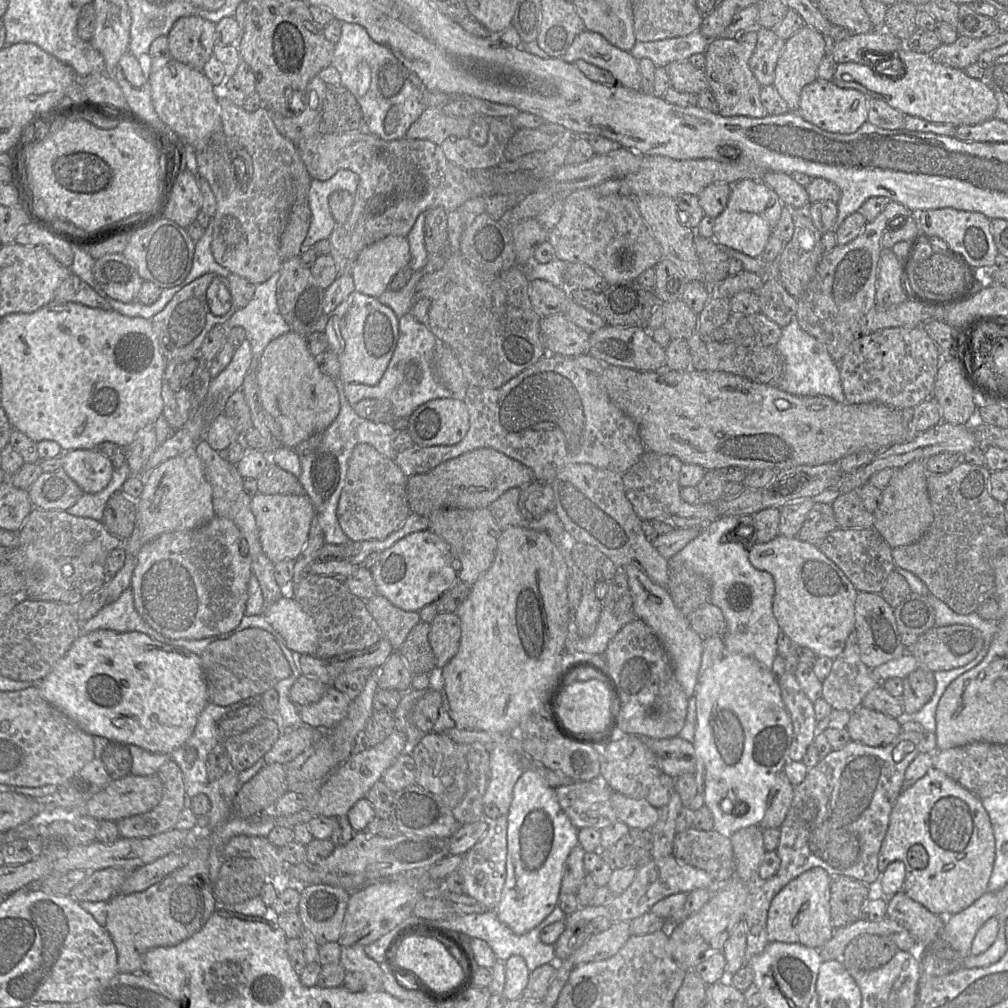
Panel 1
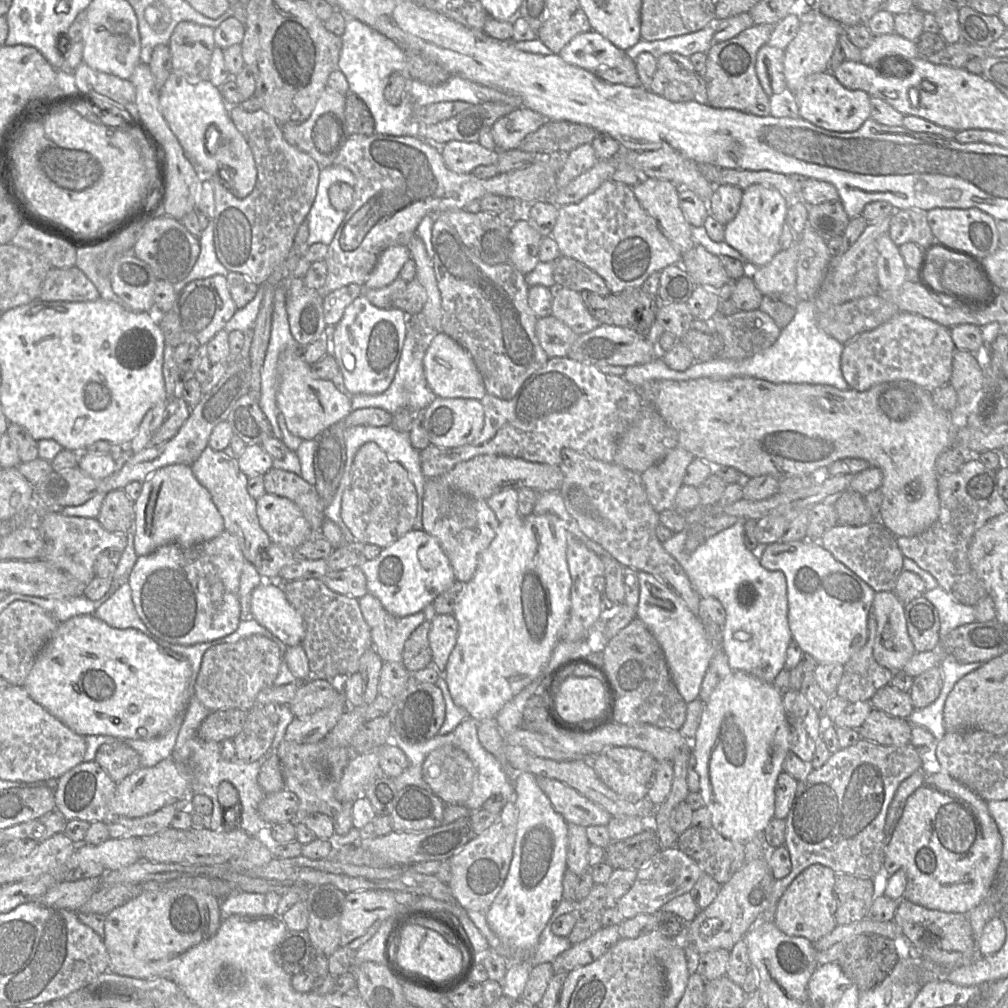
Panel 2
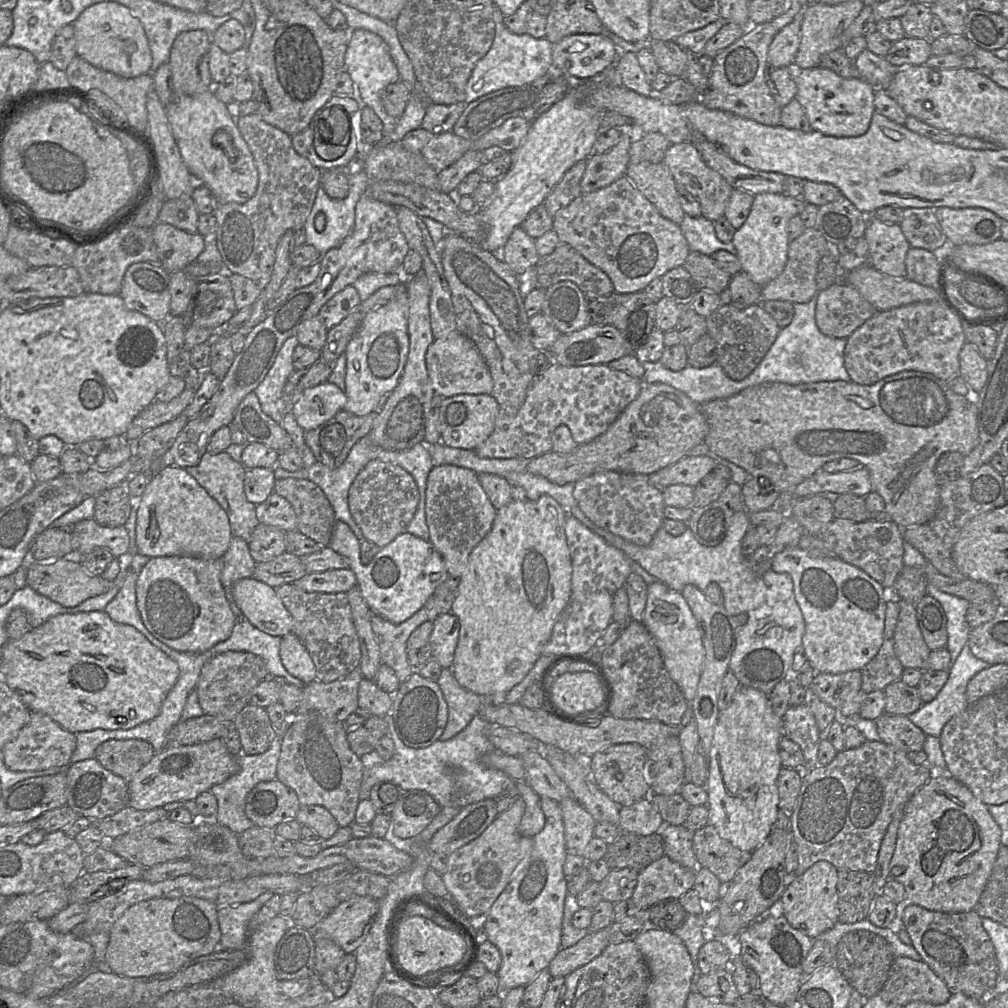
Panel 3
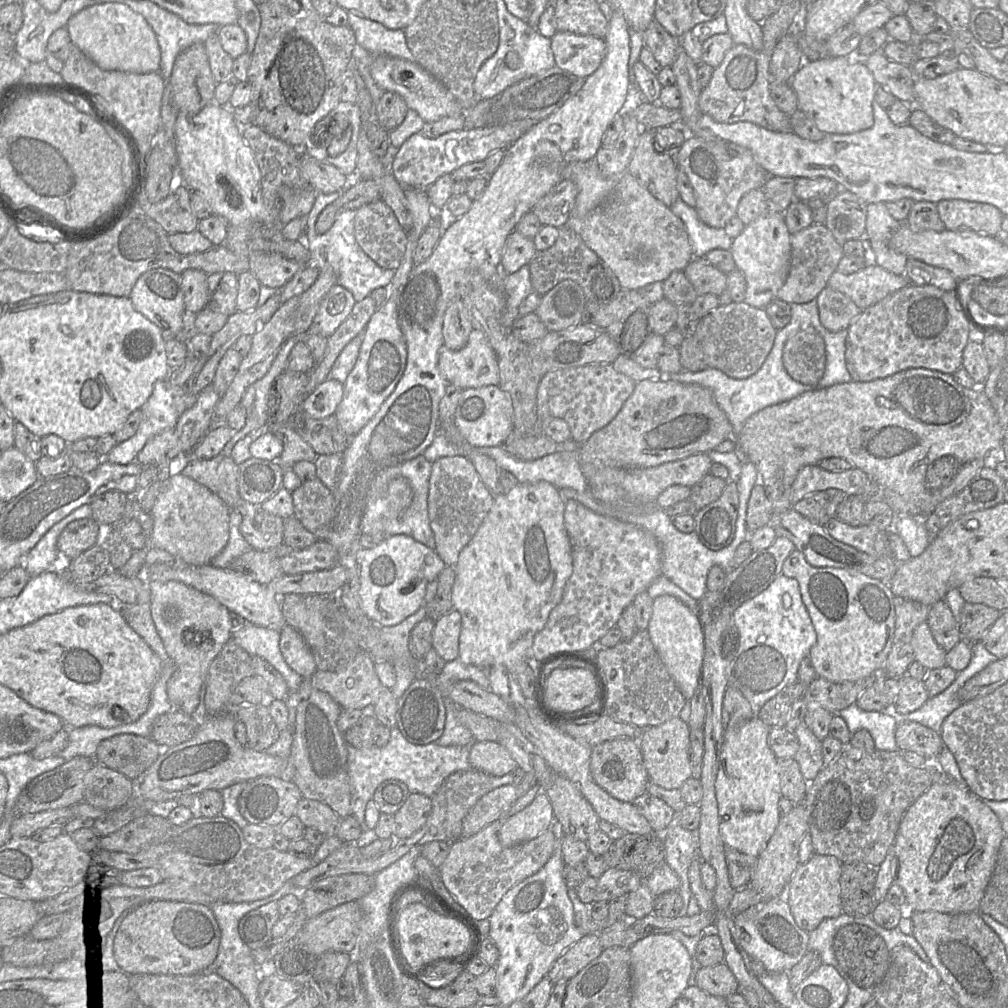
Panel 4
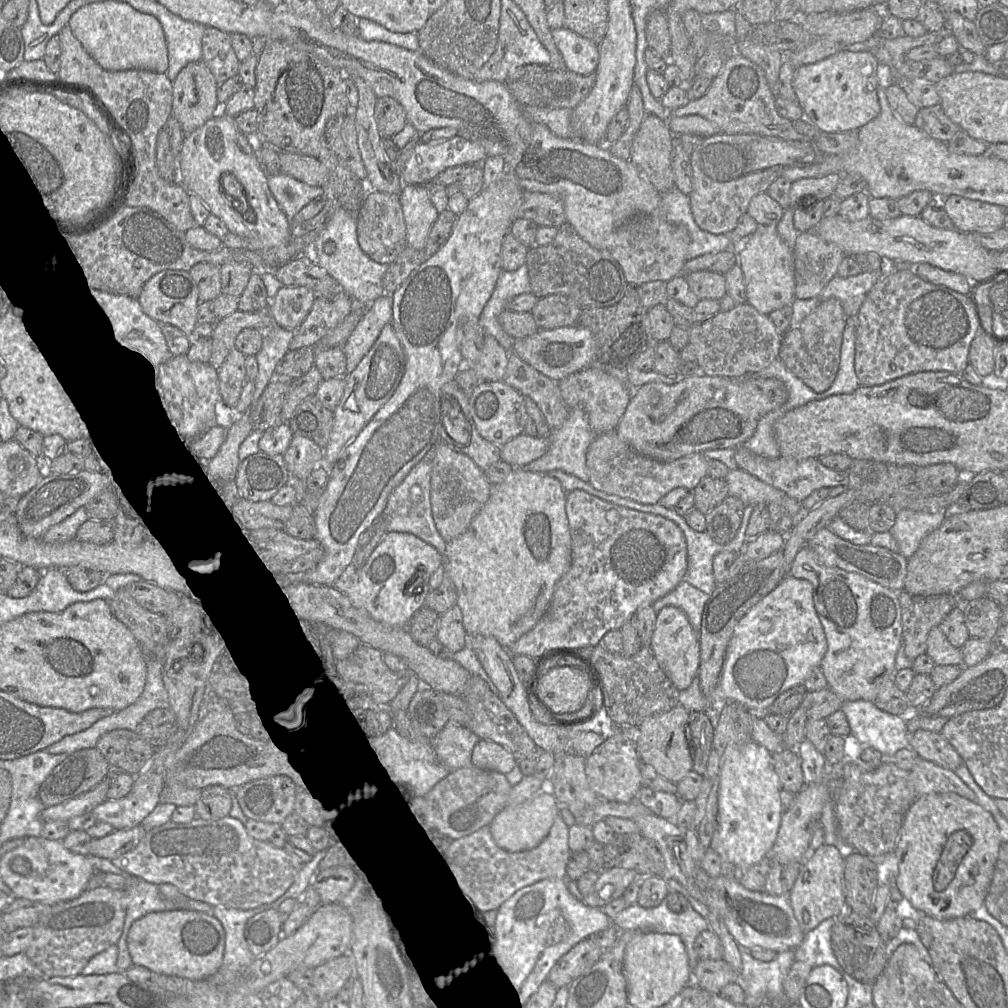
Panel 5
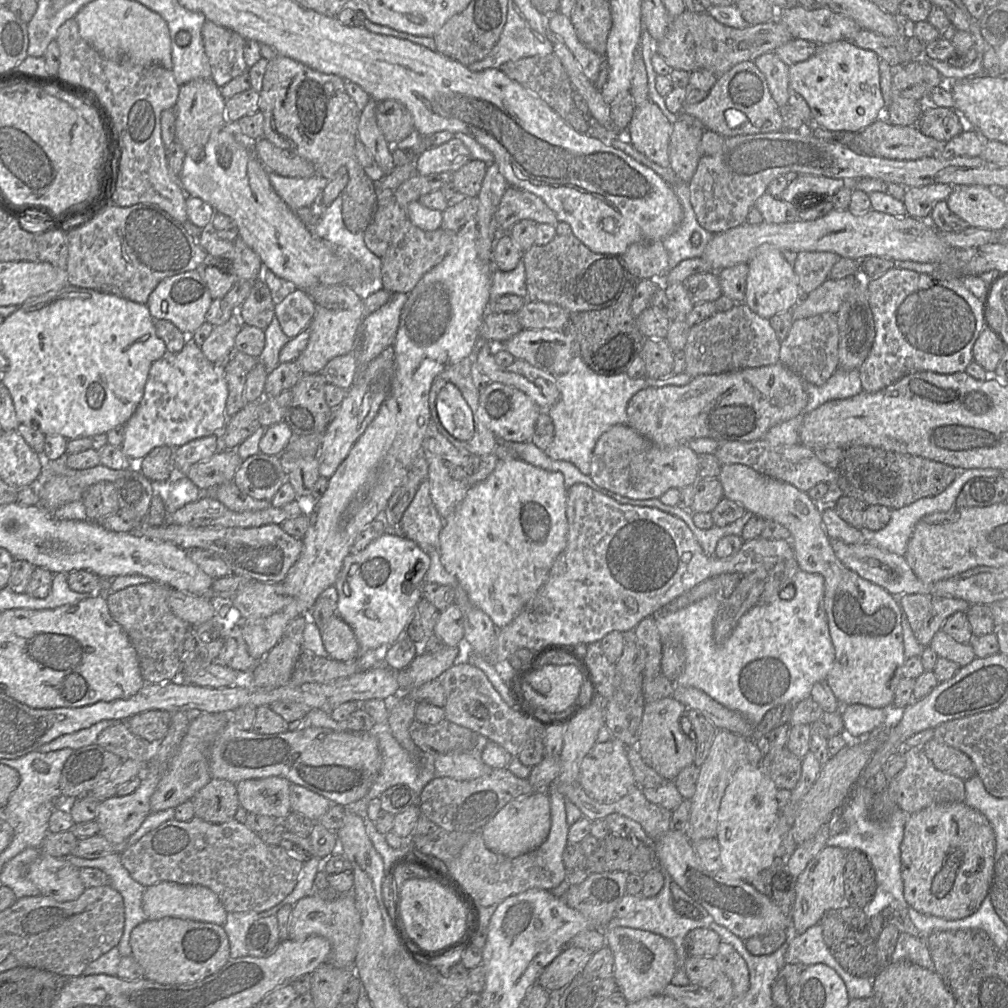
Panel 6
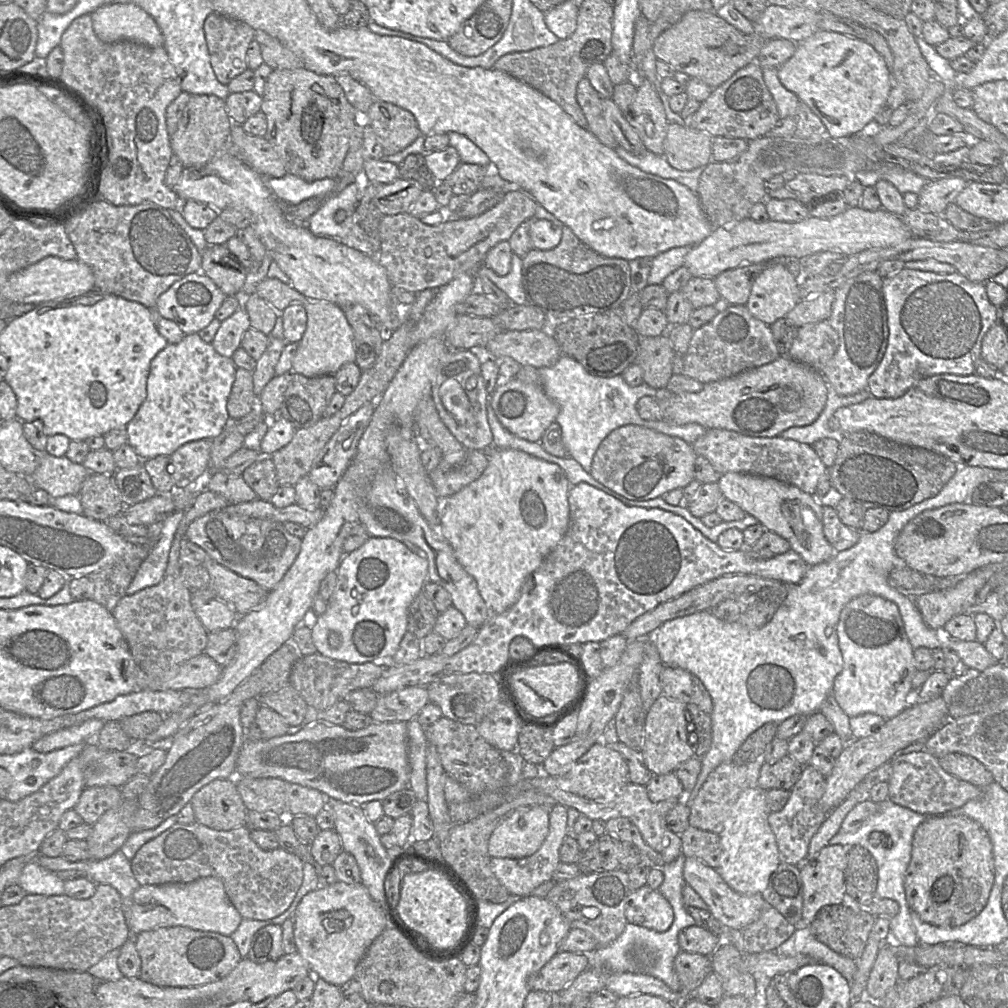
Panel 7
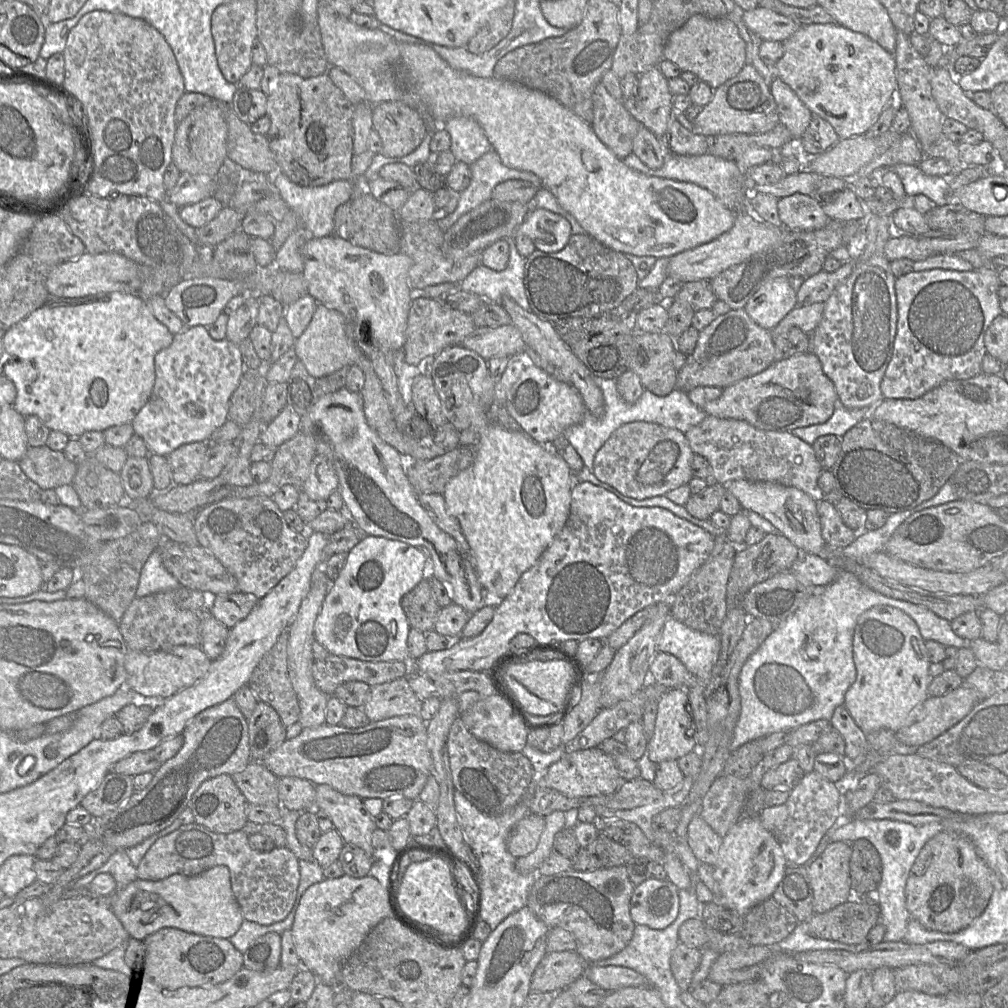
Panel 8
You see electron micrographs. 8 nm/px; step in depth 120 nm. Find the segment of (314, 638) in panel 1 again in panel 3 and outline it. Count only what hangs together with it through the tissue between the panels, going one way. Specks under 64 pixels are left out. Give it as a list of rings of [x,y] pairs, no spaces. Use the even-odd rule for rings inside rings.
[[[249,577],[235,582],[232,595],[245,619],[259,630],[280,637],[293,632],[292,615],[278,597],[276,588]]]

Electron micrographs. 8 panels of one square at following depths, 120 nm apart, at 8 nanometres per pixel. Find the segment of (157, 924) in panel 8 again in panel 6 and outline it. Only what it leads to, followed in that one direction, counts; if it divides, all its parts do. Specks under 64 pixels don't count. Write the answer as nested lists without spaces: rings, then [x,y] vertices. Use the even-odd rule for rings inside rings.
[[[170,881],[159,882],[147,887],[142,898],[142,907],[147,920],[175,917],[213,923],[222,927],[228,914],[217,894],[211,889],[201,885],[178,884]]]

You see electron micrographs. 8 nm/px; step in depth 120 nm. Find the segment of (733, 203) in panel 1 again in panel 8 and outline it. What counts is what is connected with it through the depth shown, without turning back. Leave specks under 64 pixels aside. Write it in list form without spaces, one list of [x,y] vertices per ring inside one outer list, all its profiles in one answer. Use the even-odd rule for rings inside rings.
[[[778,277],[760,287],[744,309],[755,323],[771,331],[795,307],[796,292],[789,278]]]

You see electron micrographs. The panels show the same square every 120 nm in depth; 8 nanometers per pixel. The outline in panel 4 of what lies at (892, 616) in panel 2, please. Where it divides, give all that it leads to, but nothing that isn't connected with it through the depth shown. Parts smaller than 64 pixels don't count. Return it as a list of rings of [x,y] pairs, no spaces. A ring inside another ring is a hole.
[[[926,622],[919,624],[912,636],[914,661],[917,661],[928,670],[946,666],[946,651],[933,638]]]

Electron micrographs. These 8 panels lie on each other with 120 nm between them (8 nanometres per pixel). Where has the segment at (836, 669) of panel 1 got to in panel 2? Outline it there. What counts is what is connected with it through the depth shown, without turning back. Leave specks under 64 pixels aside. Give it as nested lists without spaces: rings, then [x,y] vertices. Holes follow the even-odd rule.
[[[870,611],[866,644],[843,665],[835,695],[849,703],[869,701],[875,692],[890,684],[894,672],[879,665],[873,657],[877,622]]]

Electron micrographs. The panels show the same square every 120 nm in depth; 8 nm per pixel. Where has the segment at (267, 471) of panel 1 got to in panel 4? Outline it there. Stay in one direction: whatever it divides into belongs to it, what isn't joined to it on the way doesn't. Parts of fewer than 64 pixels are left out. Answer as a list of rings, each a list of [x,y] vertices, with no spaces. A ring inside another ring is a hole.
[[[315,478],[302,483],[291,492],[294,516],[318,540],[328,540],[329,528],[335,512],[335,497],[323,482]]]

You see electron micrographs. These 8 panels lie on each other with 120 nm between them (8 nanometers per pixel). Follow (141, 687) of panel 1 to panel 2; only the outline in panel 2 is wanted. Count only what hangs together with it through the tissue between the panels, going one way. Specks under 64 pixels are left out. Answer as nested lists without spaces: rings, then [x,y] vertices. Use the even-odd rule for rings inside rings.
[[[93,614],[79,615],[59,623],[48,642],[41,649],[31,668],[23,687],[29,696],[53,716],[63,722],[72,731],[81,735],[108,735],[117,739],[144,739],[149,740],[163,735],[180,714],[185,711],[191,700],[191,676],[192,668],[189,660],[184,656],[164,648],[141,631],[134,628],[118,629],[110,627],[104,621]]]

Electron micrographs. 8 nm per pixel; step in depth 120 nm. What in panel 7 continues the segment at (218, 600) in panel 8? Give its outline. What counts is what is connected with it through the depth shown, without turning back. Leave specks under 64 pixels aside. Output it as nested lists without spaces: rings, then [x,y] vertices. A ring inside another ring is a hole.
[[[219,598],[209,600],[191,599],[192,606],[202,625],[210,632],[233,628],[238,620],[234,609]]]

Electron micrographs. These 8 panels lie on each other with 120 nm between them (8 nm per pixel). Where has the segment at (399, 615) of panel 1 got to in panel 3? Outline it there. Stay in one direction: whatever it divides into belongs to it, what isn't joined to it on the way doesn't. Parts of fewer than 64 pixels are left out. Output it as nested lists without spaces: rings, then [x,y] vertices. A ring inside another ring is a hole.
[[[425,607],[399,624],[394,624],[377,614],[371,614],[371,627],[380,648],[381,661],[395,671],[400,683],[405,682],[415,672],[408,662],[407,640],[426,620],[428,614]]]

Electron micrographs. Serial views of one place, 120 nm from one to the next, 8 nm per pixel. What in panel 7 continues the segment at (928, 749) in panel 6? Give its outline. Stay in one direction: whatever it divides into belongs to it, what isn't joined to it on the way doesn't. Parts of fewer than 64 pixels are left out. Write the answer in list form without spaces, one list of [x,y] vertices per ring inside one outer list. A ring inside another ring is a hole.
[[[959,753],[938,758],[940,766],[949,774],[983,788],[994,782],[993,775],[977,759]]]

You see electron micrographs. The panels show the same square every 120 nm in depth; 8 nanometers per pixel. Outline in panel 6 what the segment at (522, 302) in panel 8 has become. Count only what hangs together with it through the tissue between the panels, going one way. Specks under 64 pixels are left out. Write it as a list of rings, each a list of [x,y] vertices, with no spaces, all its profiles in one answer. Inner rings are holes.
[[[522,259],[513,270],[508,272],[493,268],[489,303],[503,295],[517,295],[527,299],[525,266]]]

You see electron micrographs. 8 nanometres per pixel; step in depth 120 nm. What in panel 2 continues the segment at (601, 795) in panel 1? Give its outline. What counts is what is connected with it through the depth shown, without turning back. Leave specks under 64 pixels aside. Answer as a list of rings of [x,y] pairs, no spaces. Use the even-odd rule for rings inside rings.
[[[536,776],[536,782],[556,812],[568,824],[576,824],[585,828],[596,825],[607,826],[611,815],[574,788],[544,776]]]

